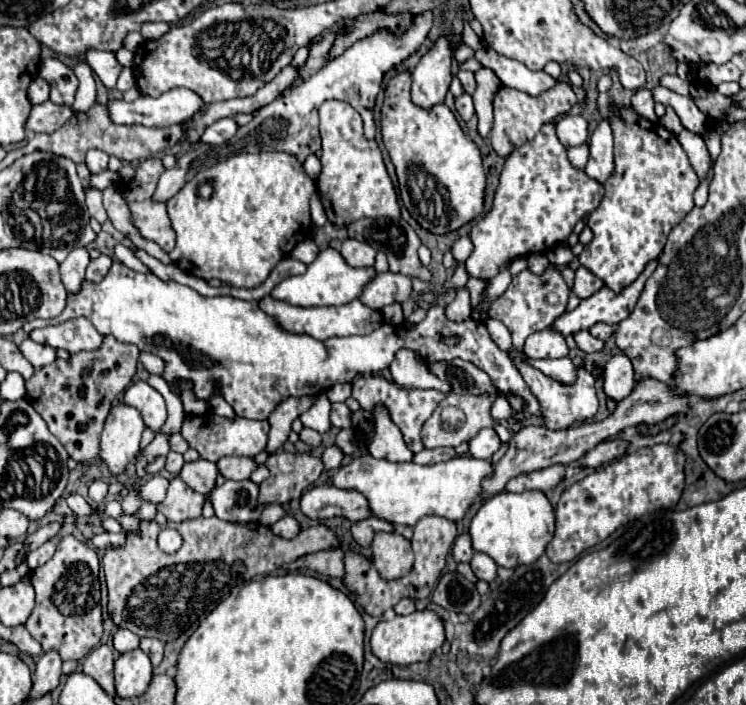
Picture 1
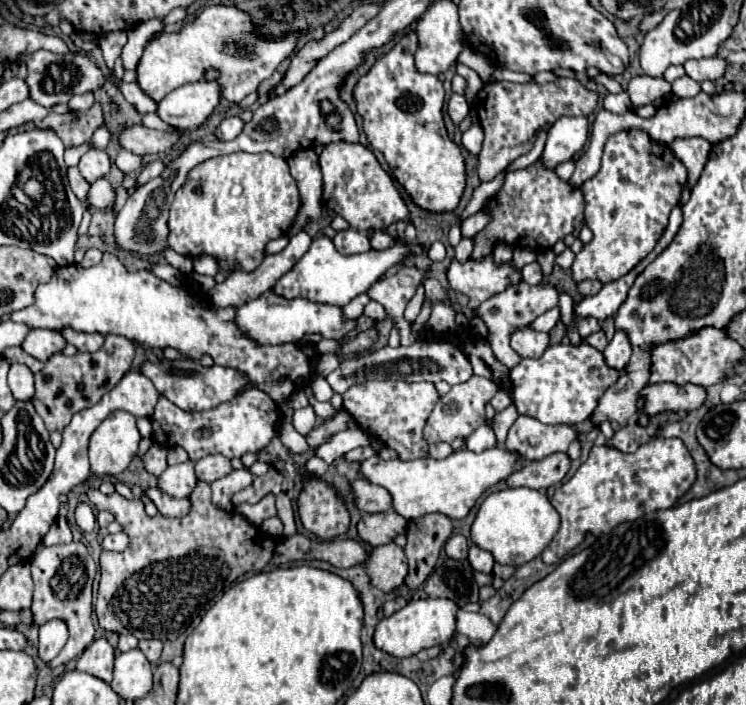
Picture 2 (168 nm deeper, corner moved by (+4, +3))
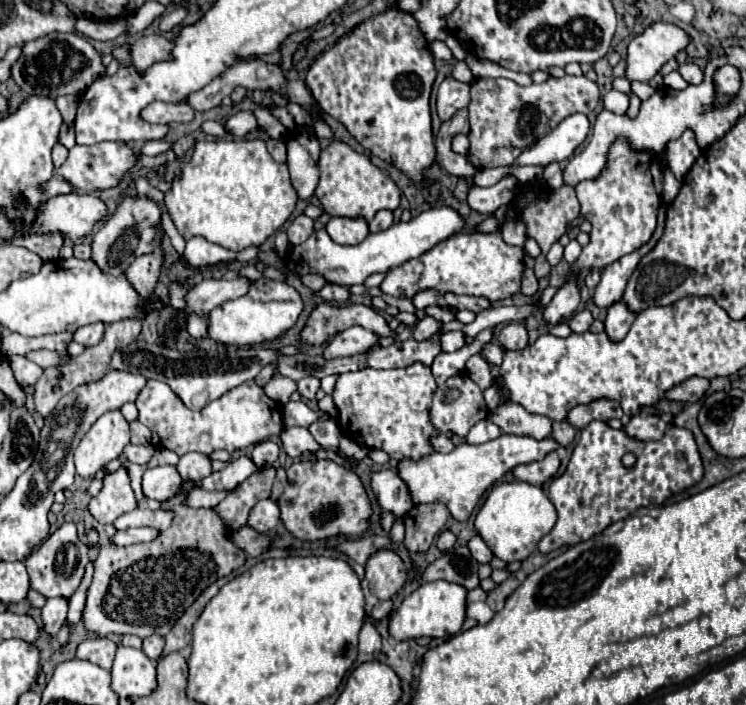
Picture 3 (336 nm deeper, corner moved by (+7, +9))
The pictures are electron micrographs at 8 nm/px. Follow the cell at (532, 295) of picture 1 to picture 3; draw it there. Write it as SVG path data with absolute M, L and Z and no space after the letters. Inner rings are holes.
M484 344L482 348L482 356L488 364L494 364L494 366L500 366L502 364L502 356L504 356L504 350L500 344Z

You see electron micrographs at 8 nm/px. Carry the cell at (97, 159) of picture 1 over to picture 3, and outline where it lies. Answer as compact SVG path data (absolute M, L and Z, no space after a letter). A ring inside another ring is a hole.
M98 142L92 146L74 146L70 150L68 160L62 164L60 172L66 180L70 180L78 192L88 194L88 192L96 192L96 190L106 190L118 184L118 180L122 178L122 174L134 166L134 154L132 150L124 144L124 142Z

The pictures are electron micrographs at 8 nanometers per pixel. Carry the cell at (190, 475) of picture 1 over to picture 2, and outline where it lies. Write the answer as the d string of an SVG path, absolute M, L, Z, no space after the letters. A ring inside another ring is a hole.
M183 462L169 466L159 478L157 488L173 498L187 498L197 484L197 476L193 474L193 462Z

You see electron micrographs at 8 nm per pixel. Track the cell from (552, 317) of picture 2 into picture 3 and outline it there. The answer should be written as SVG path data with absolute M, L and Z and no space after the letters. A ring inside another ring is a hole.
M486 328L486 330L482 330L482 332L476 336L476 340L474 340L472 344L464 346L462 350L450 352L450 354L448 354L448 352L442 352L440 356L436 356L436 360L434 360L434 364L432 364L432 374L434 374L434 378L436 378L436 384L444 384L450 376L462 374L466 360L468 360L470 356L478 354L480 348L482 348L486 342L492 340L492 336L494 336L494 328Z

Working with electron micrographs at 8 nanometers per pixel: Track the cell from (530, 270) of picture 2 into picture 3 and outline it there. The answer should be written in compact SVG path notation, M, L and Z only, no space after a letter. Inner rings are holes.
M526 268L522 274L522 294L536 294L538 292L538 278L532 268Z

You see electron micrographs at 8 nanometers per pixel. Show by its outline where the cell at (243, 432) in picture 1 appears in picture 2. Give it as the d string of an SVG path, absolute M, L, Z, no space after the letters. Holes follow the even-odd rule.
M249 388L239 392L233 400L217 406L215 410L207 410L207 412L185 412L181 408L177 408L173 402L169 402L165 396L159 396L155 412L151 414L151 426L153 426L153 440L161 446L181 446L187 454L189 460L199 460L203 456L209 454L223 454L225 458L241 458L247 452L259 452L263 450L277 434L279 434L279 406L269 398L269 394L265 394L259 388Z

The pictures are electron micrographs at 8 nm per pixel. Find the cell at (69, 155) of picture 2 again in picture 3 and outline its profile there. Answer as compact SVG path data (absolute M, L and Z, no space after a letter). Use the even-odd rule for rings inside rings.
M73 123L62 124L62 128L60 128L60 138L58 138L58 142L60 142L62 146L66 146L66 148L72 148L72 146L76 145L76 138L75 138Z

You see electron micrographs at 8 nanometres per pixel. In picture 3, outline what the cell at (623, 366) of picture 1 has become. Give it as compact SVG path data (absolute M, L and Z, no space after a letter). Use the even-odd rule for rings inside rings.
M622 302L612 304L610 310L608 310L608 316L606 316L606 320L604 320L604 324L606 324L606 334L610 336L610 340L614 340L614 342L624 340L624 336L628 334L634 318L636 318L636 316L634 316Z

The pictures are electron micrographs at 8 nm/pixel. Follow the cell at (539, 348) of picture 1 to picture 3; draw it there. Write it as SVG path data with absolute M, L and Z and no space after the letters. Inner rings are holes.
M514 322L514 324L508 324L500 330L498 340L506 350L522 350L528 346L530 336L528 336L528 330L522 322Z

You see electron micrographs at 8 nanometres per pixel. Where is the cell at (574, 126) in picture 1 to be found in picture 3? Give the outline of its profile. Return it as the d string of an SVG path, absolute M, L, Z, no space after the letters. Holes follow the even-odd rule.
M570 114L550 136L542 136L538 144L526 148L522 156L514 164L530 164L530 166L548 166L550 162L562 162L574 154L574 150L586 140L590 130L590 122L584 114Z

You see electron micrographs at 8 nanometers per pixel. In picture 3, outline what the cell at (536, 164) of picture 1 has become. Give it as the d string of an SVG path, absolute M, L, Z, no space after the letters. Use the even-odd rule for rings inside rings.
M566 184L560 188L542 188L538 192L538 204L530 204L530 208L522 208L518 214L518 218L526 224L526 234L538 242L544 254L562 234L566 234L568 224L578 216L578 198L574 188Z

